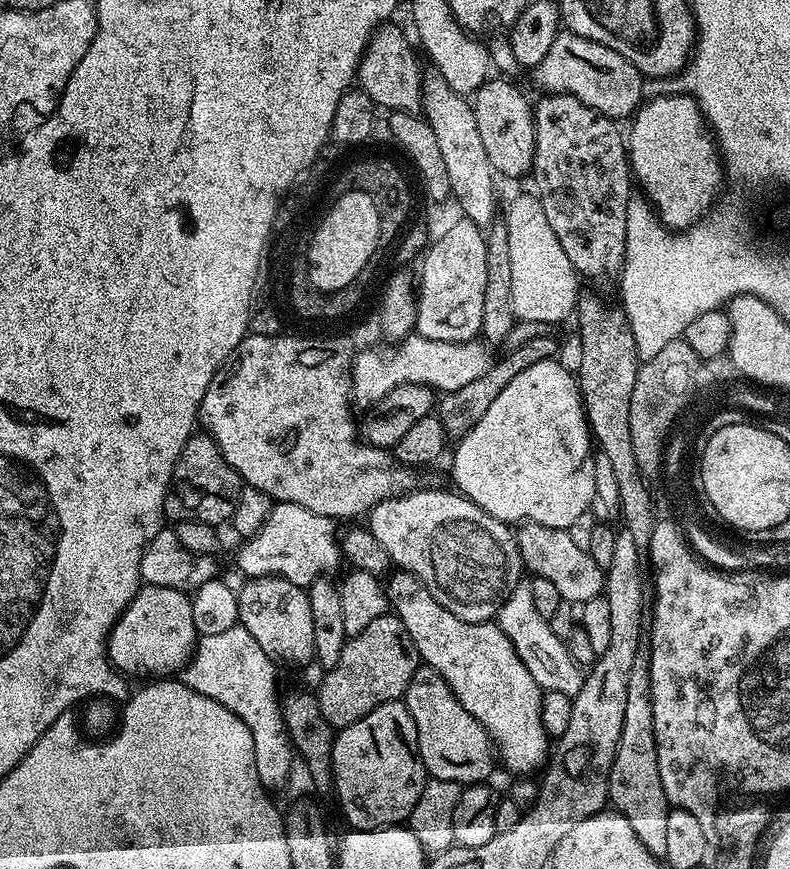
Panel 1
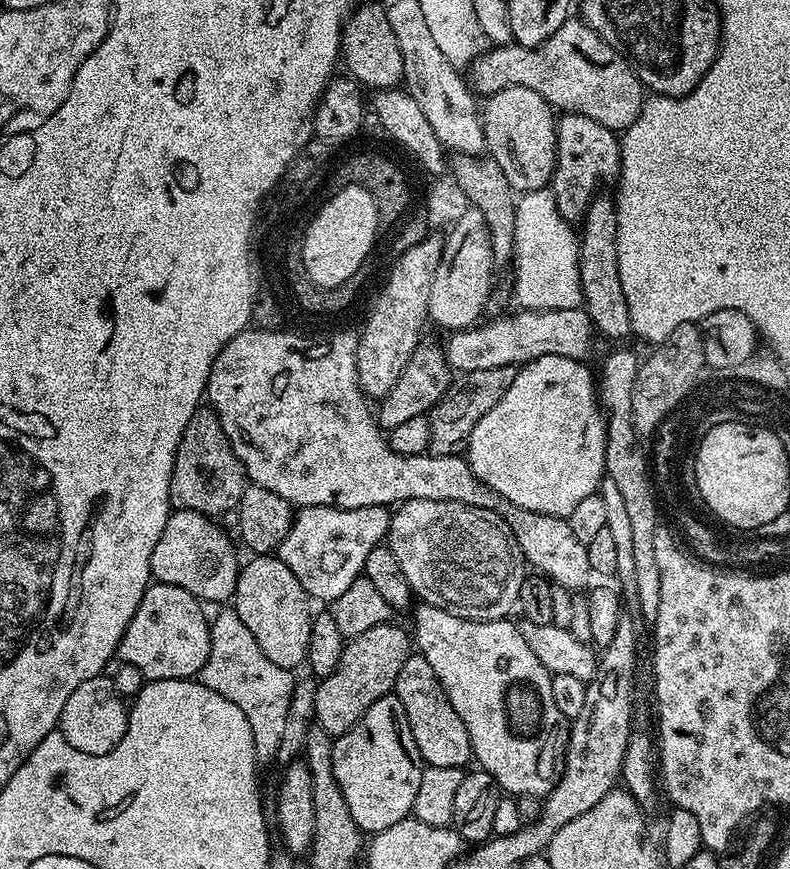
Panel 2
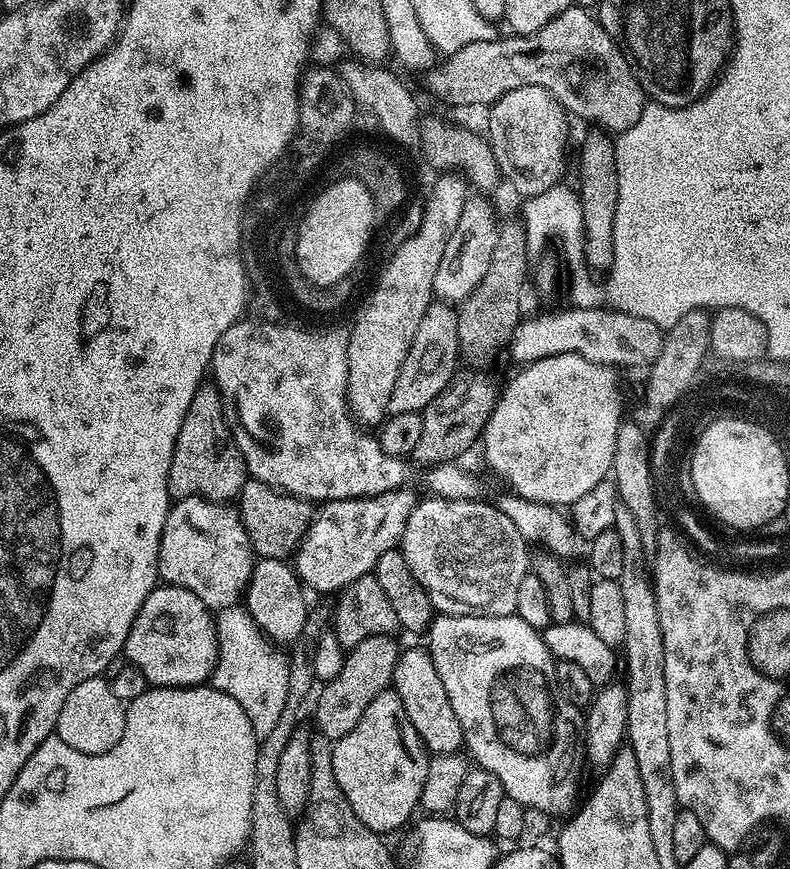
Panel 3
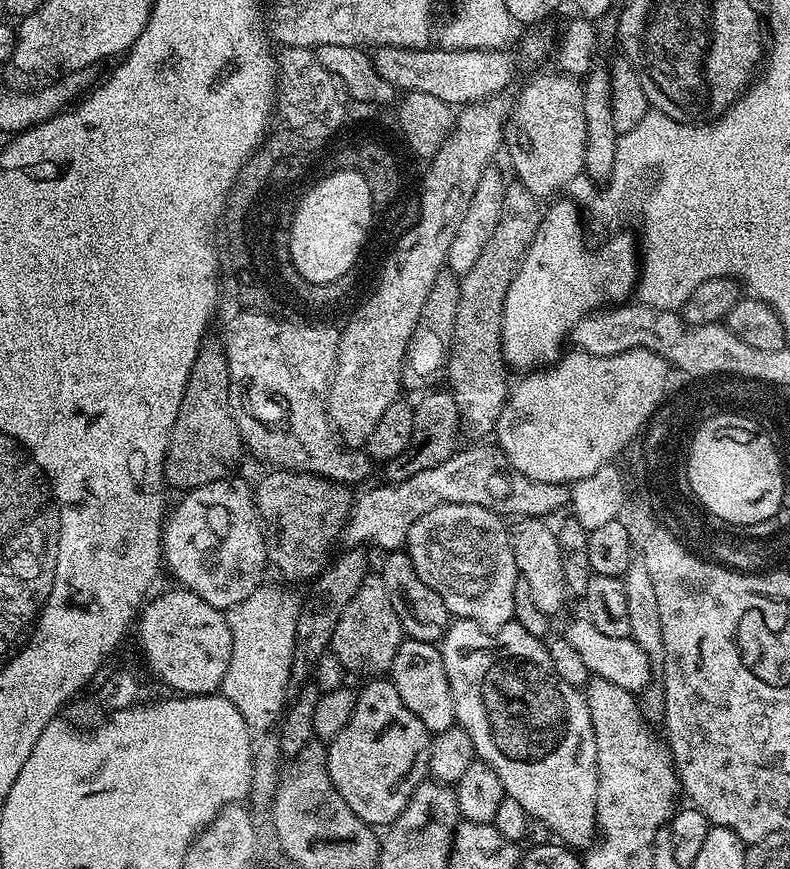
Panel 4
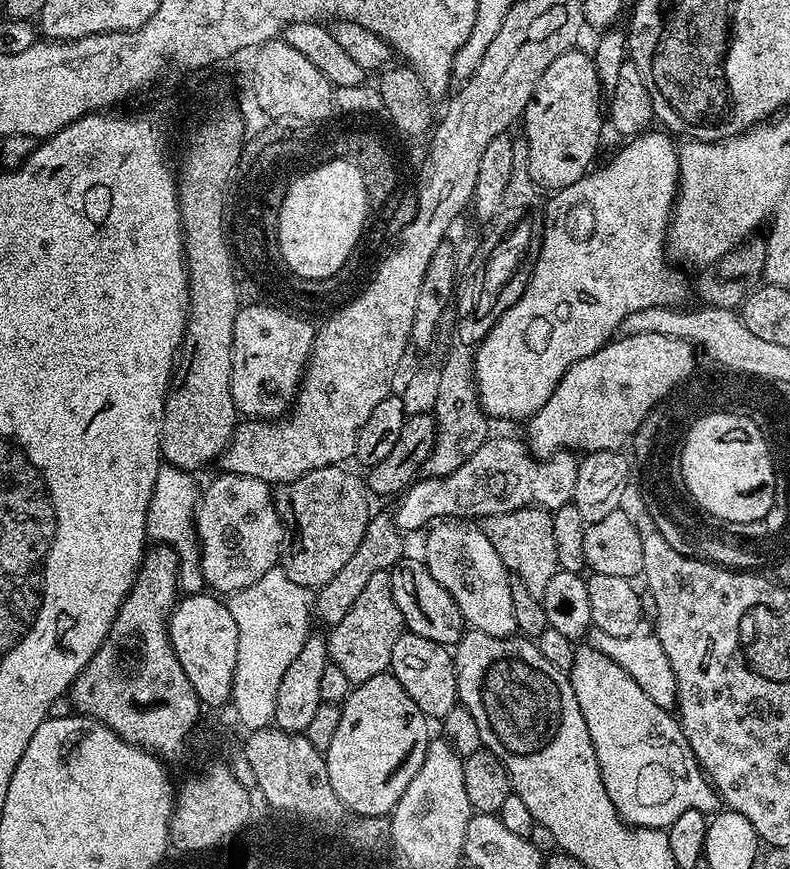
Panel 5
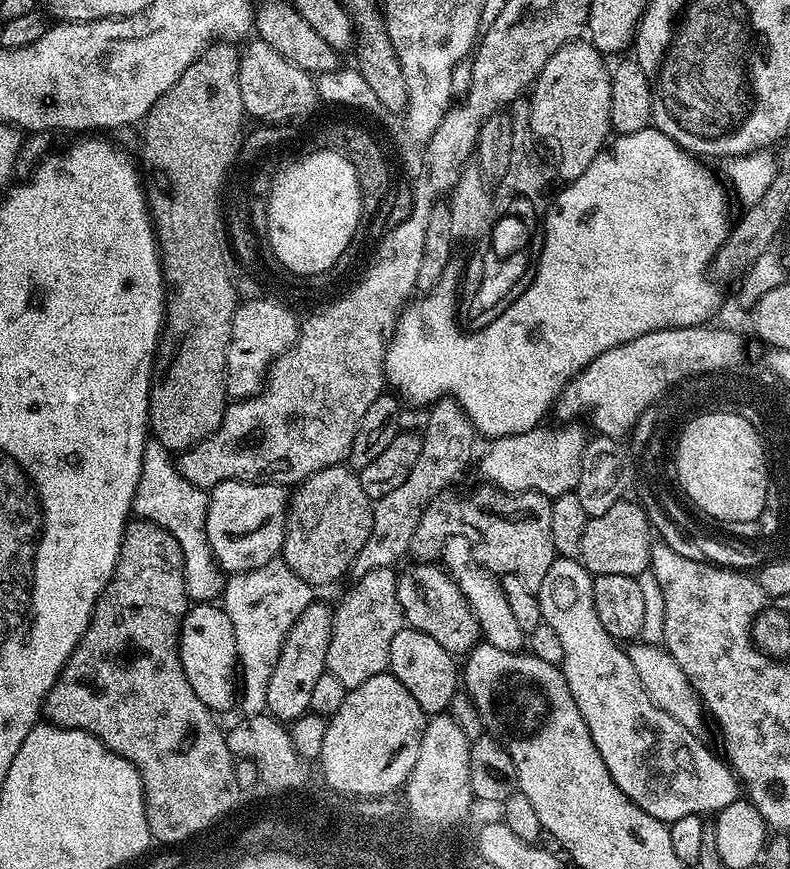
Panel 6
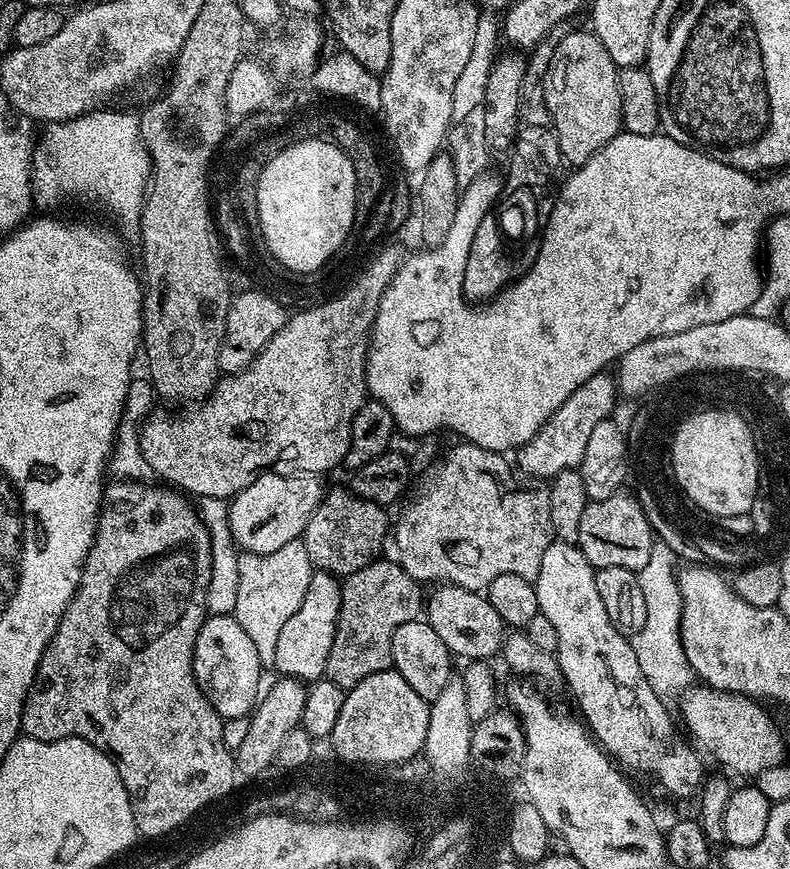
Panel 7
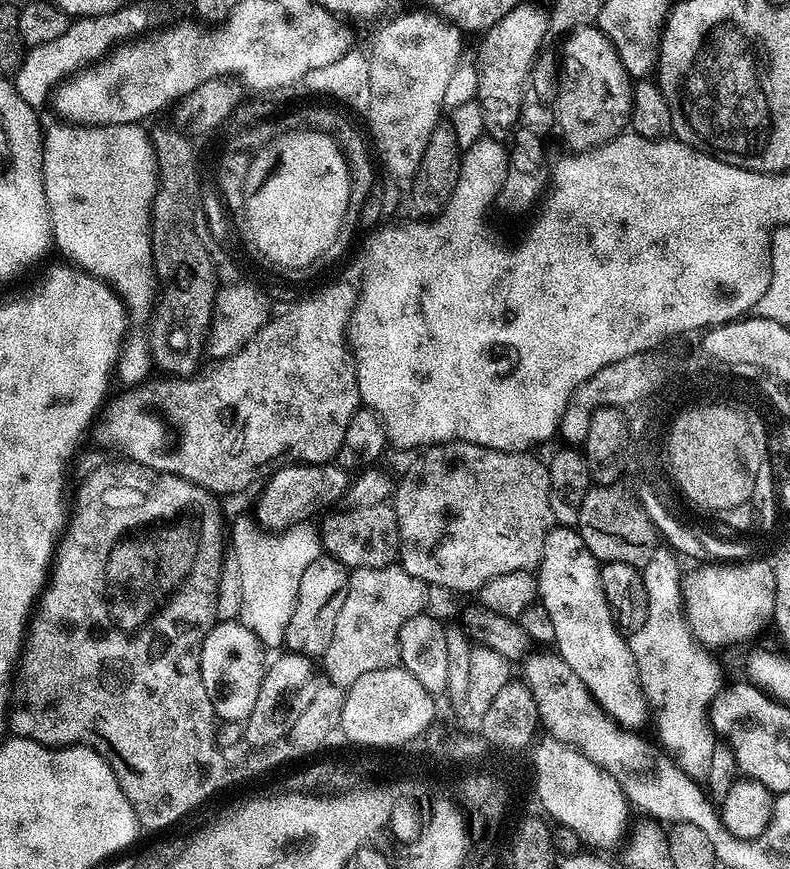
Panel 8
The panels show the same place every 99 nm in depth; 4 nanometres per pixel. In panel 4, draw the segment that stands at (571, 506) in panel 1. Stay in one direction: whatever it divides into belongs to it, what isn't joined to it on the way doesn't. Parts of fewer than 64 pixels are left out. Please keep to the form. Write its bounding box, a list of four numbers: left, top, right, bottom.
[494,348,670,486]

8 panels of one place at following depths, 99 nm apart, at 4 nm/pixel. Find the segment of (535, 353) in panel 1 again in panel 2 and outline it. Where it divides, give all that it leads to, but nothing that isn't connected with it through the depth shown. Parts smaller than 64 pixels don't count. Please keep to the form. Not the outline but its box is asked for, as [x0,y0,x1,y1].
[428,365,517,456]

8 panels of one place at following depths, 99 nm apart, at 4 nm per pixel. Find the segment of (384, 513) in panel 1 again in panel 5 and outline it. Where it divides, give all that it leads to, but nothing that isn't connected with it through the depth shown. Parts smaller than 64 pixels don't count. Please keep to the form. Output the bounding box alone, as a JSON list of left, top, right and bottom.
[422,518,517,637]

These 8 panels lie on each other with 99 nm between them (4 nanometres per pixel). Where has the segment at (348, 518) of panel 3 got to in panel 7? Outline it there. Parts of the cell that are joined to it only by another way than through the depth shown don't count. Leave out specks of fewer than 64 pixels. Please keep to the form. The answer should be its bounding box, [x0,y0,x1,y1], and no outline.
[519,371,618,482]

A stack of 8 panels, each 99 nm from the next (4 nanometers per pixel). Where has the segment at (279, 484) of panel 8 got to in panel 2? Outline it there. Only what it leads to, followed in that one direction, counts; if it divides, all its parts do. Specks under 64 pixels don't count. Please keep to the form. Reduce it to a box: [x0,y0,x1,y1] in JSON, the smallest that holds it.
[150,508,242,602]

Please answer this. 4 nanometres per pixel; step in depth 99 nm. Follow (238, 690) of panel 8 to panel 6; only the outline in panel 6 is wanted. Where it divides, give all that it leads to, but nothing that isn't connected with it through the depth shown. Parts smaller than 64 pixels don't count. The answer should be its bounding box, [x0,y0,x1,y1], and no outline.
[180,603,238,714]

